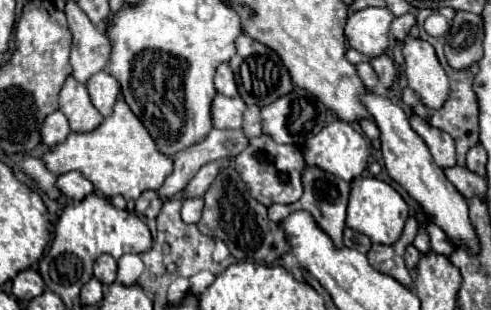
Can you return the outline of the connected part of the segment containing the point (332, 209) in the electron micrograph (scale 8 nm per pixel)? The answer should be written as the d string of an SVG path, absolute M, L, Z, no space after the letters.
M305 167L303 187L303 197L291 205L291 211L309 211L317 225L333 237L333 243L343 245L349 183L331 173L323 173L317 167Z

